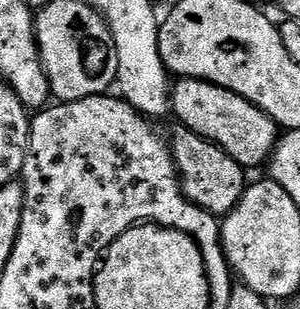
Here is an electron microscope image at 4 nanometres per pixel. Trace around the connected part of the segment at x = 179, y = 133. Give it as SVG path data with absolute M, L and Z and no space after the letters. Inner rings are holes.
M177 128L174 132L171 149L173 162L177 166L177 177L187 201L214 216L224 216L235 209L244 196L247 185L247 170L239 164L239 160L223 152L223 148L215 143L208 142L206 138L200 138L198 134L192 134L184 128Z

